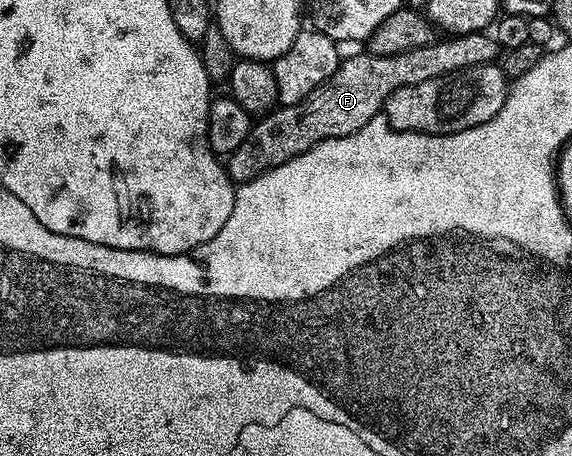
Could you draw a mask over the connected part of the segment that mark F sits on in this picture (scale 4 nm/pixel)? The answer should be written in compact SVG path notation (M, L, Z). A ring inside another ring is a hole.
M482 31L439 38L429 46L396 56L362 54L363 56L351 56L348 60L346 57L339 69L321 86L317 86L313 94L296 104L276 107L266 116L256 119L251 125L249 138L245 138L245 142L241 142L241 146L237 146L237 150L226 157L227 174L235 182L257 178L297 158L297 154L307 152L317 142L348 136L361 130L361 126L365 126L369 118L384 111L391 92L405 86L417 86L417 82L429 82L429 78L448 76L462 68L492 63L500 52L499 45L493 42L491 35Z

